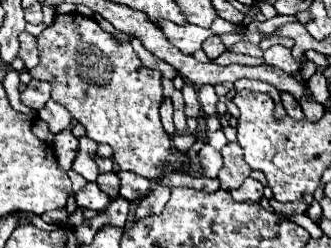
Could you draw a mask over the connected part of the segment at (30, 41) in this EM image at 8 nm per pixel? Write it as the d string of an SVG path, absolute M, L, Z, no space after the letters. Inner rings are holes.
M21 33L21 37L19 37L19 57L23 59L23 63L25 63L25 67L27 69L31 69L31 67L35 67L37 63L39 63L39 49L37 49L37 37L33 37L33 35L29 35L29 33Z

